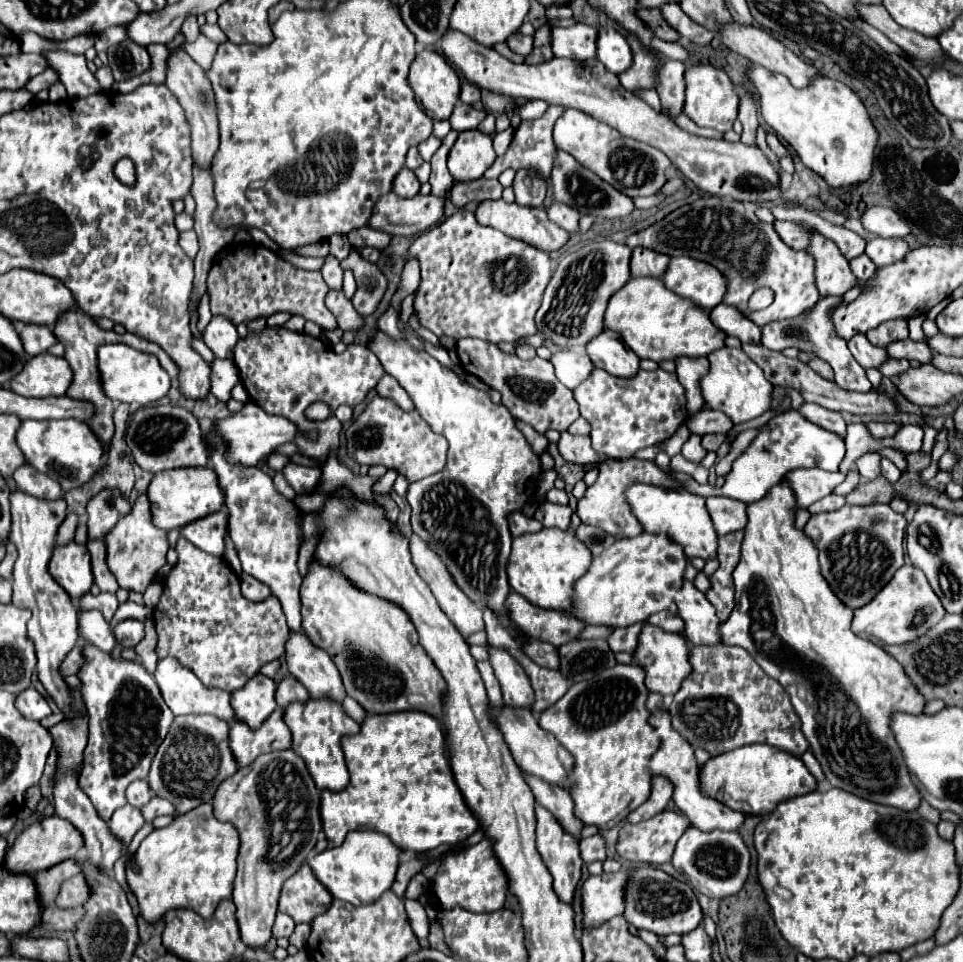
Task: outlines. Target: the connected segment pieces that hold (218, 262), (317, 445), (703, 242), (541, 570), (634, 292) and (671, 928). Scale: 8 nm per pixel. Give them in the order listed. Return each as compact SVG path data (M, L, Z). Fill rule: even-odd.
M231 243L219 251L209 271L207 289L211 293L211 313L221 313L235 325L261 315L269 317L277 311L289 311L293 315L303 315L307 321L317 323L325 331L337 329L335 315L325 307L329 287L321 279L321 273L299 269L263 245Z
M265 327L255 333L249 331L247 337L241 337L235 345L233 361L239 367L241 381L251 395L251 401L267 413L283 415L297 423L301 435L295 439L295 445L303 455L321 461L321 465L327 461L329 449L337 449L339 445L337 437L341 421L335 413L325 421L311 421L305 417L305 409L317 401L327 403L331 411L339 405L359 405L367 397L369 389L373 389L385 375L381 361L365 345L349 345L345 353L337 355L321 339L287 327ZM309 431L317 431L317 439L309 439Z
M701 197L691 205L675 209L645 231L631 235L627 243L665 253L669 257L687 255L697 261L711 263L727 279L723 303L737 307L759 327L781 319L793 319L801 315L803 309L819 301L819 291L813 279L813 255L785 245L771 223L763 223L755 213L735 201L731 203L721 197ZM761 287L769 287L775 293L775 301L763 311L749 311L747 301L751 293Z
M541 529L539 533L513 539L513 551L507 563L509 585L537 607L567 611L569 603L573 603L573 583L585 575L591 561L591 551L575 535L561 529Z
M639 277L631 279L621 291L617 291L605 311L605 327L617 331L627 347L631 347L641 359L665 361L679 357L705 357L709 351L721 349L727 337L709 321L709 313L701 311L687 299L669 291L661 279Z
M641 867L631 871L631 879L625 889L623 915L637 929L647 929L647 931L653 931L655 935L671 935L671 933L685 935L697 929L703 921L703 911L693 889L687 883L653 867Z

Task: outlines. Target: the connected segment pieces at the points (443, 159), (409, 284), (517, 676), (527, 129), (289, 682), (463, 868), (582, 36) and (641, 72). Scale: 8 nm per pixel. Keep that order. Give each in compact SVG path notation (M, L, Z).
M451 129L443 137L441 147L435 151L435 155L429 161L431 163L431 179L429 179L429 183L433 187L431 193L437 195L437 197L447 197L445 195L445 189L449 189L453 185L453 177L449 175L449 169L447 169L447 155L449 155L449 151L451 151L457 135L459 135L459 131L453 131Z
M417 259L408 261L403 268L400 286L391 301L391 305L397 312L401 309L402 302L406 296L417 289L420 278L420 266Z
M489 647L489 663L493 665L495 675L501 683L505 705L511 709L531 709L529 703L533 701L533 689L521 665L507 651L493 647Z
M549 107L545 111L543 117L539 119L533 119L533 121L523 121L521 127L515 131L513 135L513 143L509 147L509 151L503 155L503 157L497 157L495 163L485 171L483 177L487 179L493 179L497 175L503 173L503 169L521 169L521 167L529 167L529 169L535 169L535 171L541 171L543 177L549 181L549 171L551 171L551 165L553 165L553 157L555 157L555 143L553 143L553 125L555 121L559 119L559 115L563 113L563 107Z
M285 677L285 679L277 685L275 699L277 699L277 705L285 709L287 703L293 703L293 701L307 703L307 701L309 701L309 693L305 691L305 687L301 687L301 683L297 683L297 679Z
M489 839L467 847L465 851L451 853L443 859L437 875L433 877L433 899L441 907L465 907L467 911L495 911L505 903L509 883L505 883L505 871L493 859Z
M575 23L573 27L555 27L551 31L551 45L555 57L569 59L593 59L595 57L597 29L585 23Z
M641 47L641 53L635 53L633 55L633 65L619 73L619 81L625 89L633 91L633 89L653 89L657 79L655 79L655 71L659 67L661 57L657 53L649 53L645 47Z

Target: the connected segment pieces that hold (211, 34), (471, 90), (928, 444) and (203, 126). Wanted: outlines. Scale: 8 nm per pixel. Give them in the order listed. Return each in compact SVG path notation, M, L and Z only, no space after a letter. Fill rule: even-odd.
M205 23L199 31L201 31L201 35L205 35L209 41L213 41L213 43L217 43L217 45L227 43L227 35L221 31L219 25L209 25L209 23Z
M465 83L465 85L461 87L461 101L463 101L463 103L475 103L475 101L479 101L479 99L481 99L481 91L479 91L477 85Z
M923 424L922 428L924 430L924 437L923 437L924 443L922 445L920 453L922 454L930 453L934 445L934 440L935 436L937 435L937 430L927 424Z
M175 47L169 51L169 71L165 79L165 87L179 99L187 123L191 127L191 151L193 151L193 163L205 171L211 171L213 155L219 147L219 127L217 127L217 103L213 99L213 89L207 79L205 69L195 63L181 47Z

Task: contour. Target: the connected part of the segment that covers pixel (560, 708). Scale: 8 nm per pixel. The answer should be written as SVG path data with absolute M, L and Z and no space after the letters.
M617 663L589 681L575 683L539 717L539 725L553 733L575 757L575 771L571 775L575 779L575 789L571 789L571 797L575 815L585 825L609 829L649 799L653 777L649 775L649 759L661 745L661 737L649 723L649 691L643 681L645 673L641 665Z

